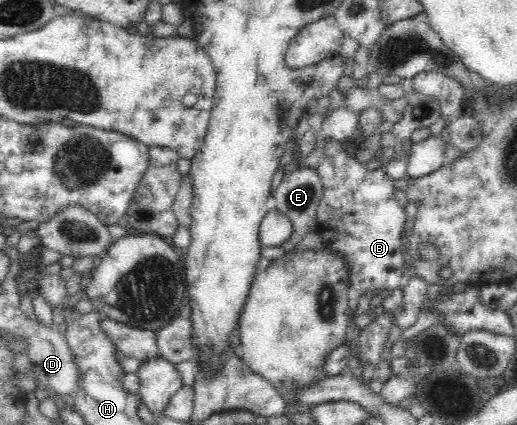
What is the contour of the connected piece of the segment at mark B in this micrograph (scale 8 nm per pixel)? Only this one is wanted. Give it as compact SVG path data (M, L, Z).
M329 139L325 145L323 159L316 168L323 182L324 194L317 209L315 232L323 237L326 251L332 251L346 262L351 284L359 295L374 288L391 292L395 289L403 290L415 276L413 272L409 272L403 259L406 241L403 241L402 235L406 232L407 222L404 204L398 202L393 194L397 190L394 179L387 176L383 169L365 169L364 164L345 152L347 144L339 144Z

